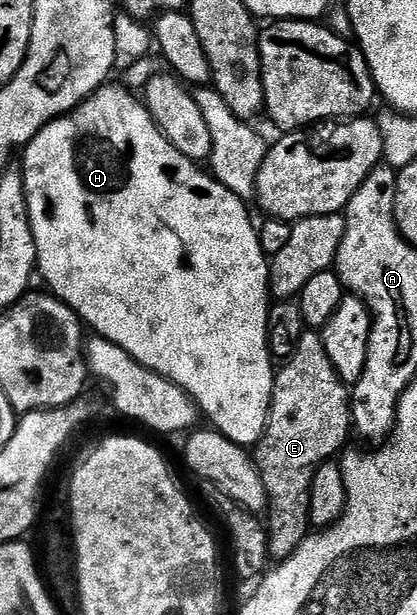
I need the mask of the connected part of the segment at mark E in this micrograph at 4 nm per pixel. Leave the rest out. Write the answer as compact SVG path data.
M305 332L294 356L276 370L268 426L254 447L257 452L254 461L268 497L266 529L268 553L273 559L290 558L309 537L310 484L314 484L314 472L345 449L344 441L348 434L350 438L351 430L349 387L340 381L338 372L334 372L334 364L330 364L330 356L326 356L323 337L316 332Z

